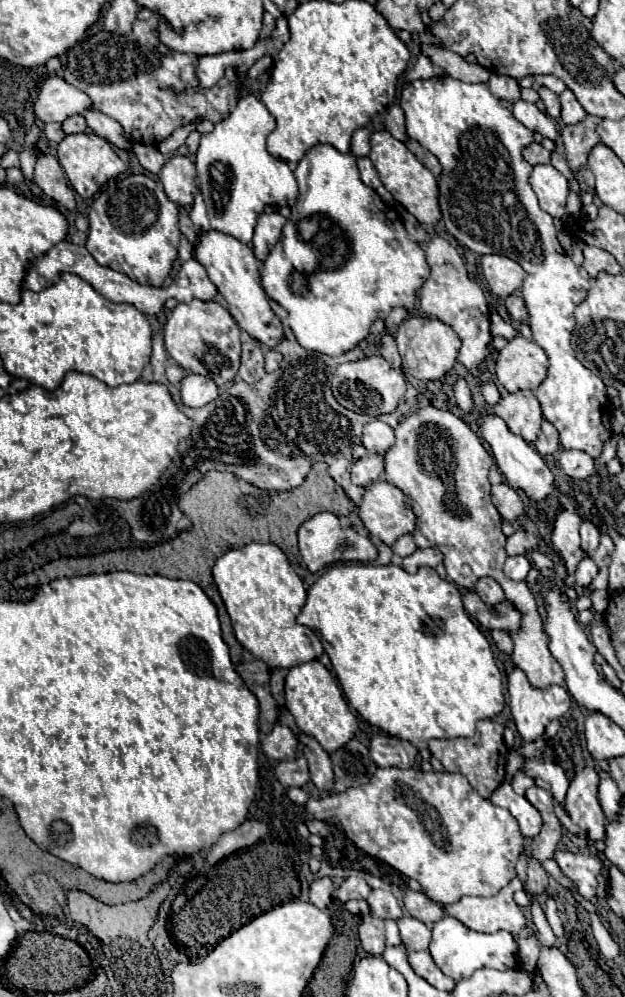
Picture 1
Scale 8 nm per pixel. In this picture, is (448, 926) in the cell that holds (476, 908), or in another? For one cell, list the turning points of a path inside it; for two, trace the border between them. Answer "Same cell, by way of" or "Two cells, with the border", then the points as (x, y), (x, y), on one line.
Two cells, with the border (446, 914), (455, 917), (465, 927), (473, 931), (491, 934), (505, 930), (512, 933), (513, 937), (517, 940)

